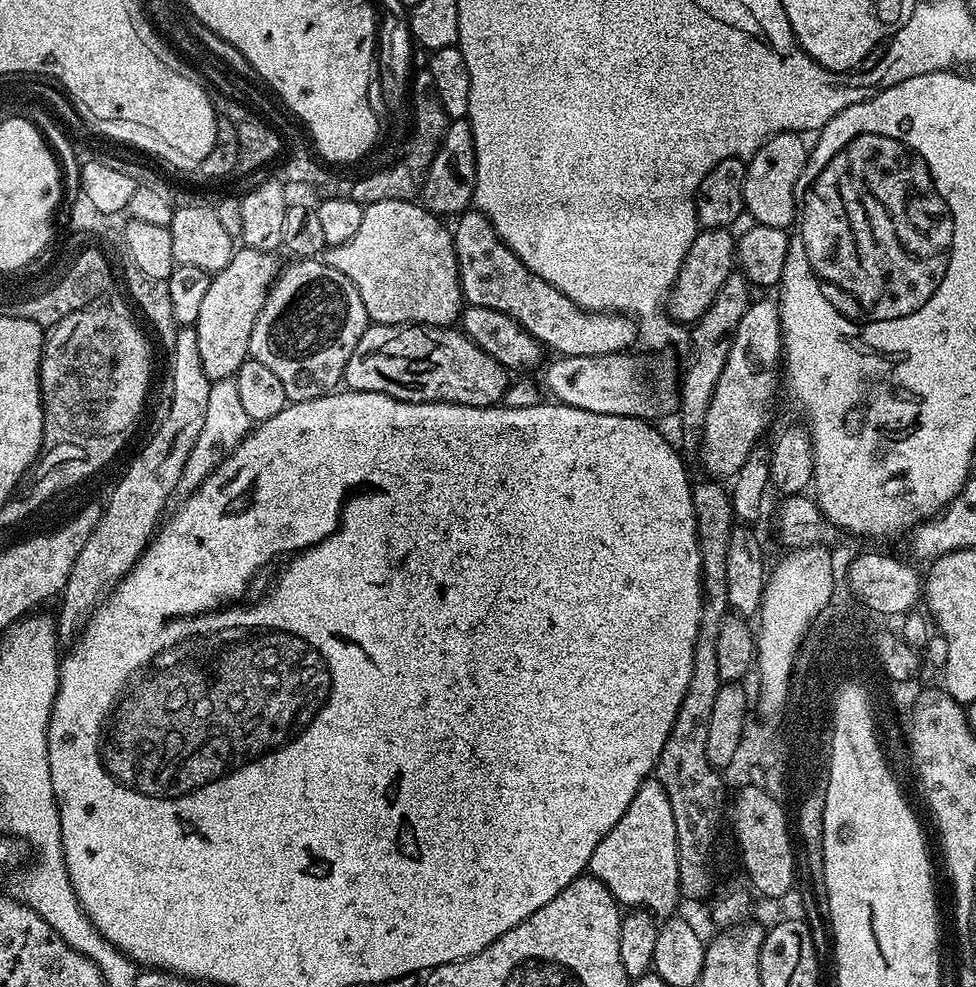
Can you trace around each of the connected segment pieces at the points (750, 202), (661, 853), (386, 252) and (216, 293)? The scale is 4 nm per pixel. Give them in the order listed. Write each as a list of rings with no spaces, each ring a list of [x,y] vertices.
[[[779,132],[747,161],[744,169],[744,212],[762,226],[791,229],[798,219],[796,183],[808,161],[810,144],[801,133]]]
[[[649,778],[638,786],[638,794],[626,806],[626,814],[618,818],[618,826],[594,846],[587,871],[595,880],[601,880],[625,909],[650,912],[656,918],[668,918],[677,911],[676,903],[682,900],[678,837],[670,797],[662,782]]]
[[[374,202],[365,207],[362,226],[358,226],[354,238],[327,249],[326,263],[354,282],[358,294],[362,294],[362,306],[366,306],[371,323],[452,326],[457,323],[462,312],[460,271],[457,268],[452,232],[449,225],[447,228],[444,224],[447,223],[435,212],[429,212],[420,202]]]
[[[240,246],[233,251],[225,268],[212,276],[210,290],[206,290],[194,325],[202,370],[206,370],[208,380],[235,377],[242,362],[249,359],[250,334],[254,330],[254,322],[268,297],[268,289],[275,284],[282,271],[282,264],[276,258],[276,252],[250,250]]]

